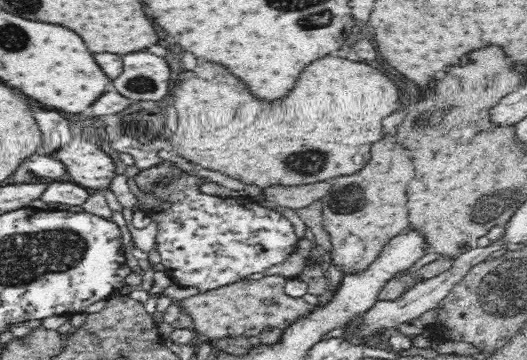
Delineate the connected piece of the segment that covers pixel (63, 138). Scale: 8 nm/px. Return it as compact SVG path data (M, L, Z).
M36 111L36 121L43 135L40 153L54 155L58 149L72 141L72 123L52 111Z

